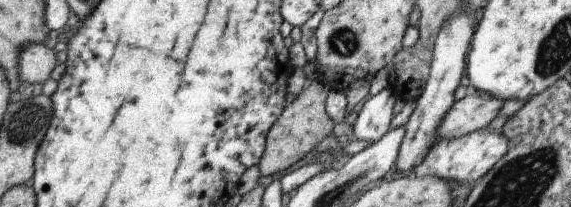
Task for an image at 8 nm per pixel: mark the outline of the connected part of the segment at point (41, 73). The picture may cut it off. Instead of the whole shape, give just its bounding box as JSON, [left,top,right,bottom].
[18,44,57,84]

